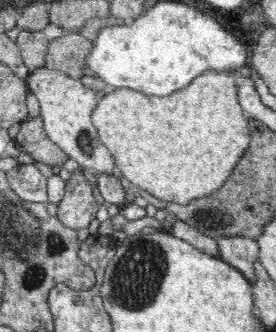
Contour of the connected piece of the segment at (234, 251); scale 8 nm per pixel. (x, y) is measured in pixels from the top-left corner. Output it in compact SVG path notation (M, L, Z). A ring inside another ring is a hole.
M232 235L218 237L217 245L221 259L236 267L248 281L254 278L254 261L259 261L257 245L254 239L248 239L244 235Z

